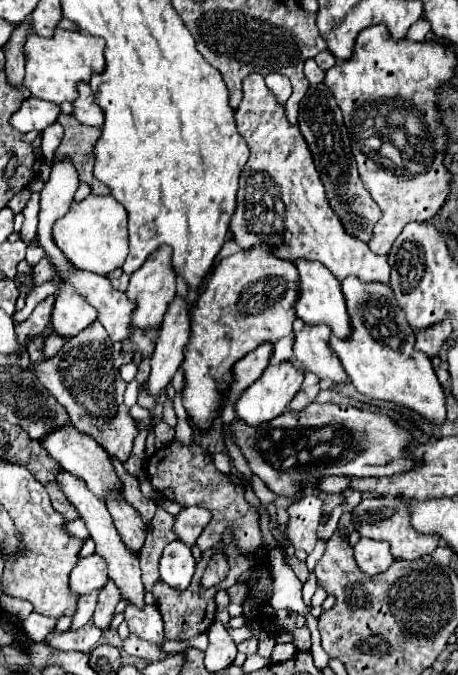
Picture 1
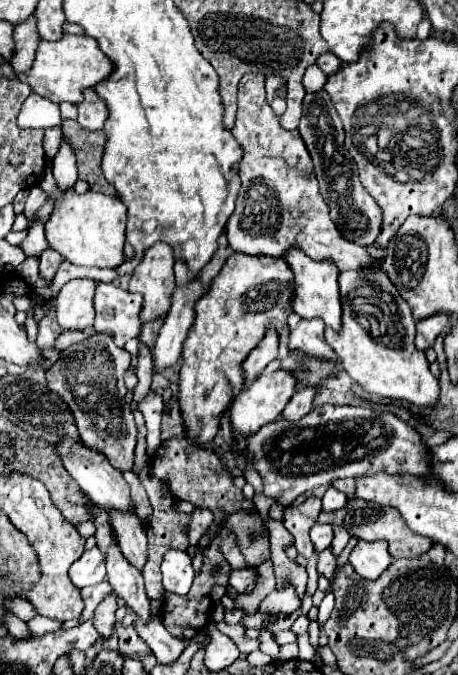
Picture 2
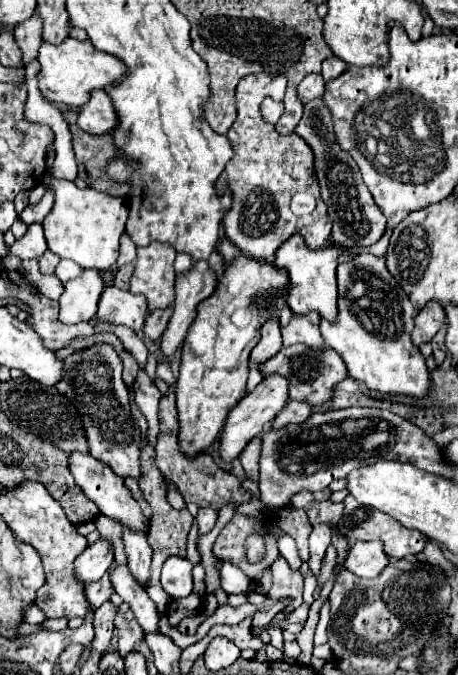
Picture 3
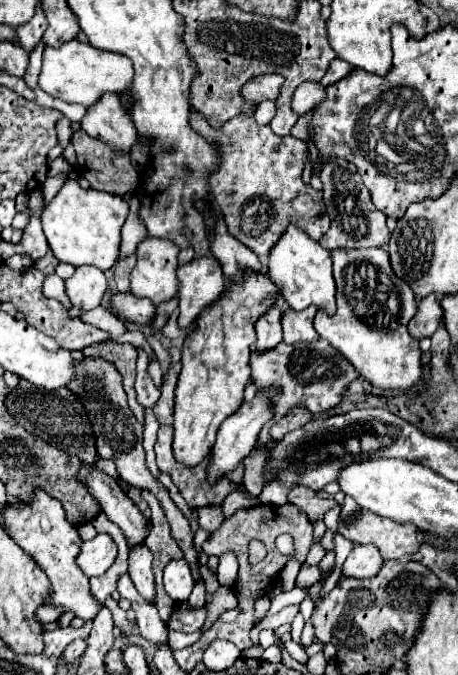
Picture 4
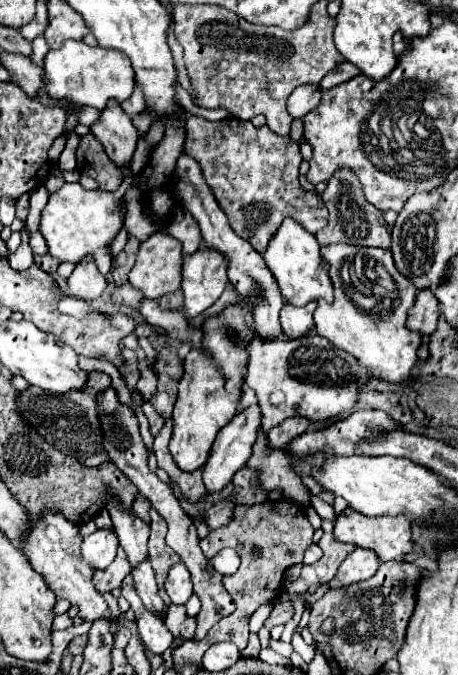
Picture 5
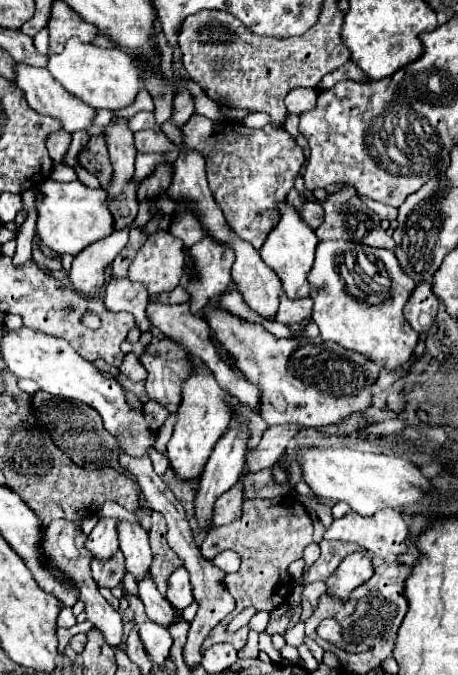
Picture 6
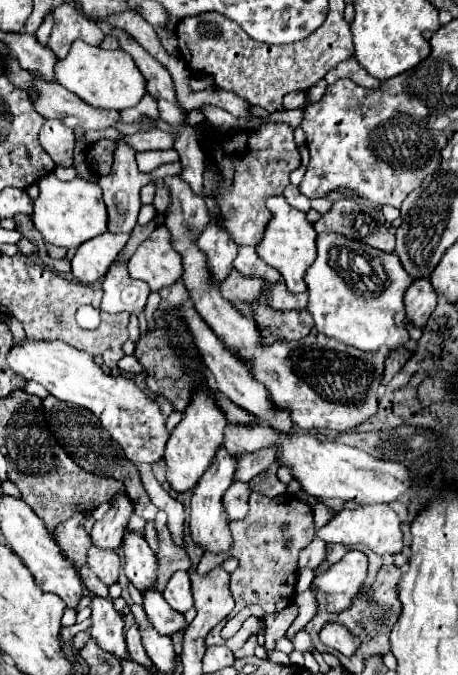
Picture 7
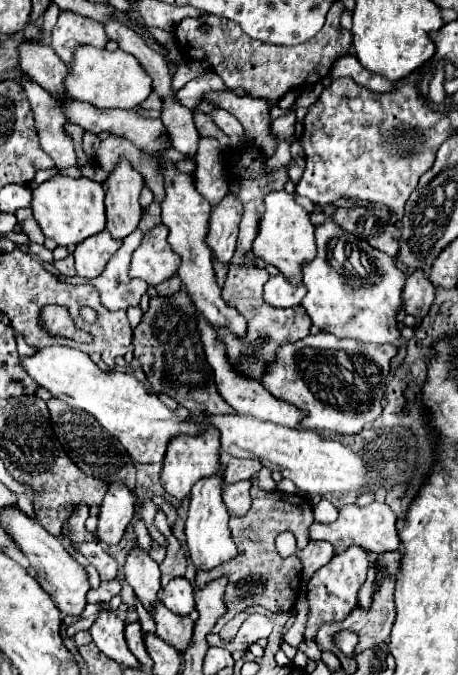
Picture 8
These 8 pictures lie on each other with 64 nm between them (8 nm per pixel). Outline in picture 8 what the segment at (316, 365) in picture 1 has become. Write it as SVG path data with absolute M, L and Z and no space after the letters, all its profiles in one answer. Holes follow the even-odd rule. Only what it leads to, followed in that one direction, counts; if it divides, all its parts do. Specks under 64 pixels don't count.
M280 272L278 276L270 276L270 280L264 286L264 300L274 308L288 308L298 306L306 294L304 284L302 286L290 286L286 282L286 276Z

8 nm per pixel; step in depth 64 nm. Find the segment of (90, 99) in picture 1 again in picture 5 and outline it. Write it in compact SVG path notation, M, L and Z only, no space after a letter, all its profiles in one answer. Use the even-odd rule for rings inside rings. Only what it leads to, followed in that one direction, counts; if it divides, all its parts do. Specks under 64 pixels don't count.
M110 102L100 120L90 128L106 148L106 154L110 154L110 160L114 160L120 170L130 168L130 160L138 144L138 130L132 126L130 116L124 114L120 104Z

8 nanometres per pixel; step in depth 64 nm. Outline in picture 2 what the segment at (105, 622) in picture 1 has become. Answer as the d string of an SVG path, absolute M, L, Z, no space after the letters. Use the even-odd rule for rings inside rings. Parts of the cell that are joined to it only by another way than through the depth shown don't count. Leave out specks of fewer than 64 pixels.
M114 594L106 596L106 598L100 602L100 606L96 608L93 623L94 628L98 630L98 634L100 634L102 640L108 640L108 638L112 636L114 622L116 622L116 618L114 618L116 608L118 608L118 606L116 606L116 596L114 596Z

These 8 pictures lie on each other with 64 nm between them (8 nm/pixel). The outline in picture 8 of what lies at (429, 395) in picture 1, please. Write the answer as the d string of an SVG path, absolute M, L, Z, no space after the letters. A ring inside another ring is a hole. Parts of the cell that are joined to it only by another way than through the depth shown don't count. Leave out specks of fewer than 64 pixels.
M332 218L316 226L316 246L316 258L306 264L306 272L302 274L308 290L302 306L312 324L336 338L356 338L364 344L398 344L400 330L396 326L396 314L400 310L406 274L394 266L396 258L354 238L354 234L342 230Z

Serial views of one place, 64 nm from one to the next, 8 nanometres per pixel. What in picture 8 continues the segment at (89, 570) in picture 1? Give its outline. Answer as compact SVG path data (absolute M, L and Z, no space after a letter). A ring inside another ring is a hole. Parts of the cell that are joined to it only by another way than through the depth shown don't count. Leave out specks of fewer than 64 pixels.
M118 480L108 484L106 496L100 504L100 516L98 516L96 536L100 542L106 542L106 544L120 542L126 526L134 516L134 504L136 504L136 498L126 484Z

